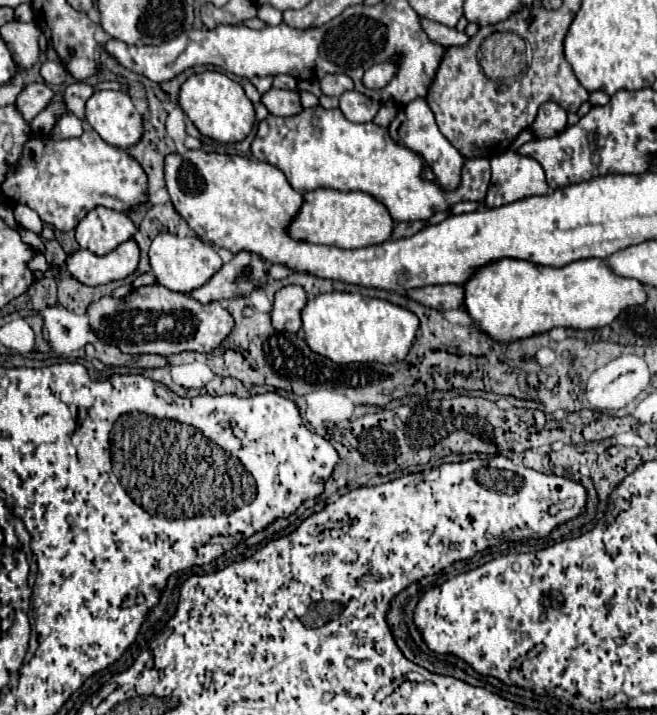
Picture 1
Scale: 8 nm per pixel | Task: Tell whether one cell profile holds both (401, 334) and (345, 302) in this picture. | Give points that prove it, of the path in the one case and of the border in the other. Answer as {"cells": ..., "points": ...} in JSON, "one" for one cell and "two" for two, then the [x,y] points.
{"cells":"one","points":[[381,326],[355,307]]}

